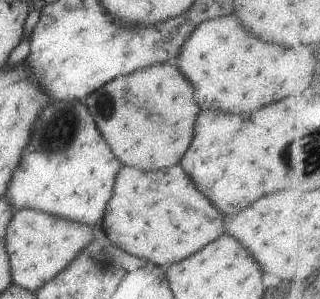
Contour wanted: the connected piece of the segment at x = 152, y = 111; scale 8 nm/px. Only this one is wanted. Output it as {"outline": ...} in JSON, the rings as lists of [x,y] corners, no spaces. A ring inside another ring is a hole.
{"outline":[[[167,63],[153,64],[151,67],[143,67],[139,71],[133,71],[129,75],[115,76],[109,80],[109,83],[98,87],[84,98],[84,104],[93,116],[97,129],[101,131],[103,139],[107,141],[107,145],[111,147],[113,155],[119,160],[121,166],[133,165],[134,168],[141,169],[141,171],[163,169],[179,163],[179,159],[183,157],[185,149],[191,143],[193,121],[195,121],[199,107],[193,101],[191,85],[187,83],[187,79],[183,79],[183,75],[179,75],[175,66],[171,67]],[[103,99],[131,99],[131,101],[115,103],[115,101],[103,101]]]}

